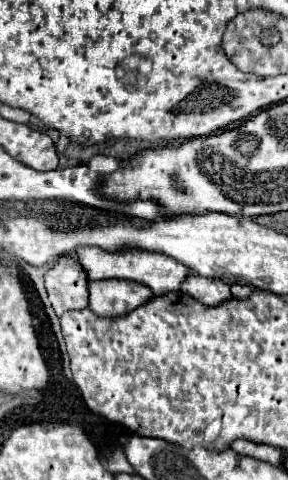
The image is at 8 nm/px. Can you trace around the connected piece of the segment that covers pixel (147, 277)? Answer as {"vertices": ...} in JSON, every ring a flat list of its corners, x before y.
{"vertices":[[87,246,77,250,77,256,89,280,103,280,103,278,135,280,135,282,147,284,155,296,177,292,179,284,191,274,191,270,185,270,181,262,173,262,173,258,169,258,167,254,149,254,147,250,121,250,121,254,109,254,107,250,101,250,97,246]]}

